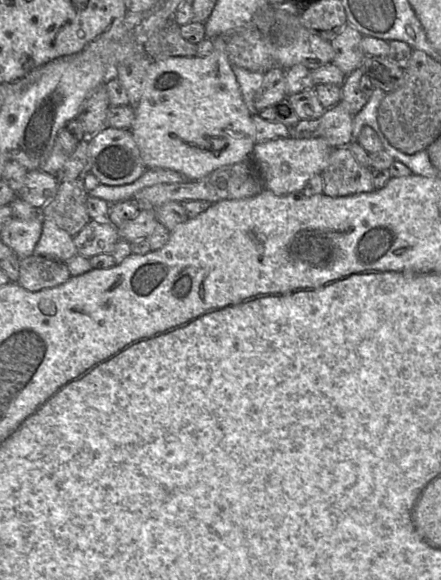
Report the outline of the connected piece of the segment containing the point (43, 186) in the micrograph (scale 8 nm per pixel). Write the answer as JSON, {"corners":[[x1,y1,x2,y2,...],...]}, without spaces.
{"corners":[[42,170,30,171,26,175,24,186,17,192,16,197,42,210,55,197,59,183,57,176]]}

